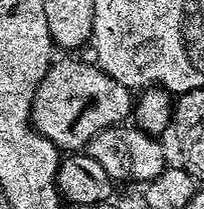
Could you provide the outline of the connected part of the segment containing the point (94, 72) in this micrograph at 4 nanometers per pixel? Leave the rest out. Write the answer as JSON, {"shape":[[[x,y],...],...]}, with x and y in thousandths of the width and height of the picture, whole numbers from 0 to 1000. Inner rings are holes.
{"shape":[[[314,268],[314,282],[260,292],[235,321],[206,402],[186,402],[176,455],[157,483],[152,593],[176,627],[225,670],[260,679],[279,718],[299,727],[392,727],[426,703],[431,675],[480,632],[500,632],[544,603],[593,598],[608,565],[652,541],[657,450],[642,426],[603,411],[578,383],[534,373],[480,311],[412,301],[353,268]]]}

